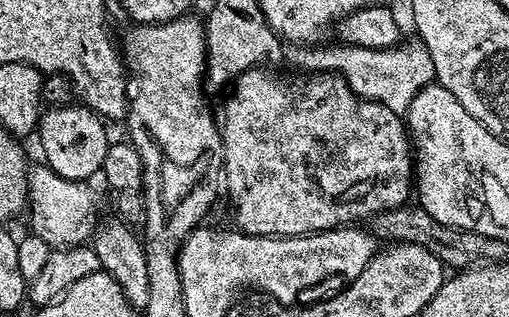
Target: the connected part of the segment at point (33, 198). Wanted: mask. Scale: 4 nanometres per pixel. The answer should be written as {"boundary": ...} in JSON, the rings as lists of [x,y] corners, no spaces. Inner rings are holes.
{"boundary":[[[34,166],[29,173],[27,200],[28,230],[49,243],[53,249],[88,244],[99,222],[97,195],[88,182],[77,182],[57,176],[49,166]]]}

